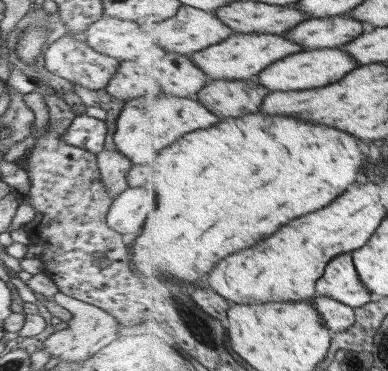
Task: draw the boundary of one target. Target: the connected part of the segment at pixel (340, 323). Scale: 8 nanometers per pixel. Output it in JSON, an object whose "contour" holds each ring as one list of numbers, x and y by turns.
{"contour":[[317,294,314,304,326,319,326,325,333,332,346,331,357,321,359,314,357,310,334,298]]}

